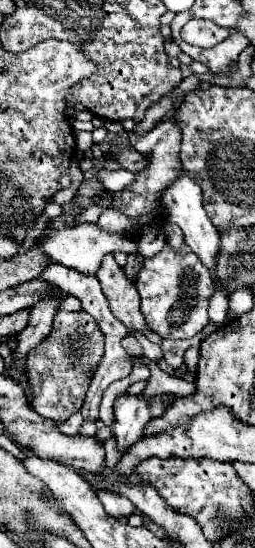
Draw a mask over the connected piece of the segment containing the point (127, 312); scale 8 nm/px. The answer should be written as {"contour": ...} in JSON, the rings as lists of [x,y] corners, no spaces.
{"contour":[[[113,253],[105,255],[101,261],[101,267],[97,271],[97,279],[101,283],[101,289],[105,297],[109,299],[109,307],[113,315],[127,327],[143,331],[145,337],[153,343],[161,343],[161,337],[155,335],[147,325],[139,309],[139,295],[135,289],[135,283],[129,281],[123,273],[123,269],[117,265]]]}

